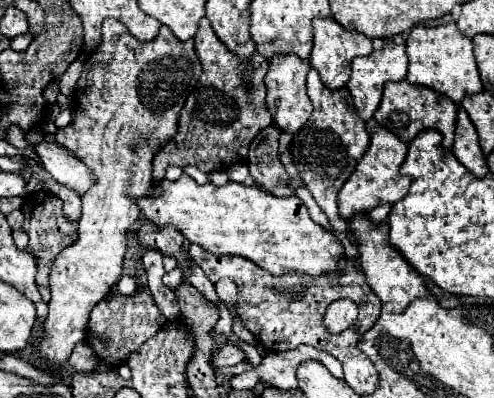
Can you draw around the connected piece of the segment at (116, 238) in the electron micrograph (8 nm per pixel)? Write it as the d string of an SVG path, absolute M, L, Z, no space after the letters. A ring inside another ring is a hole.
M107 18L103 22L103 42L101 46L89 56L89 60L83 66L83 74L77 82L75 90L75 116L73 122L65 128L59 128L55 134L55 142L65 146L73 156L77 156L85 166L93 170L97 176L95 186L81 196L83 200L83 216L79 220L79 242L73 246L61 250L61 254L55 258L51 272L49 272L49 290L51 290L51 302L49 302L49 314L43 324L43 340L39 344L39 352L43 358L47 358L53 364L63 364L77 342L85 338L89 314L101 298L117 284L123 270L123 258L127 250L127 234L131 226L139 220L139 208L135 204L137 198L145 196L147 190L153 186L153 156L173 138L177 132L177 118L179 112L189 96L189 92L195 88L201 76L201 62L195 54L193 40L181 42L173 36L173 32L167 26L161 26L157 38L151 42L139 42L133 38L127 28Z

